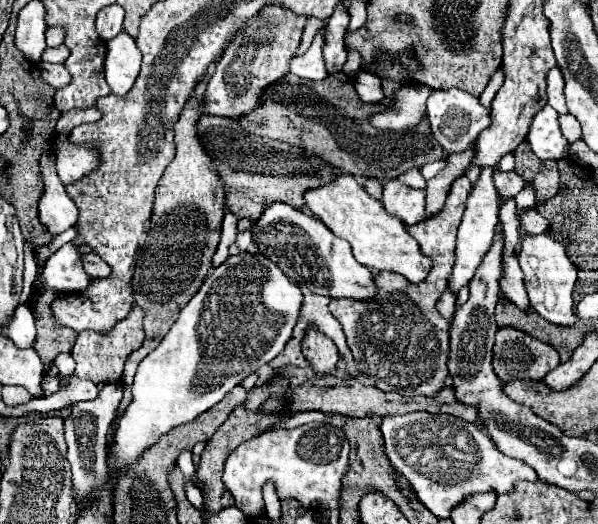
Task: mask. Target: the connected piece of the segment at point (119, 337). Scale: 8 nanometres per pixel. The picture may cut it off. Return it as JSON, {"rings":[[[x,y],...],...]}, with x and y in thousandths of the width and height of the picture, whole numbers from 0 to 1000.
{"rings":[[[222,584],[222,595],[216,595],[216,603],[209,611],[202,611],[202,618],[196,618],[196,626],[189,626],[189,634],[182,634],[182,641],[169,641],[166,634],[135,634],[129,641],[129,653],[119,672],[119,679],[129,691],[125,718],[139,721],[139,725],[152,725],[162,737],[202,725],[209,687],[216,683],[219,672],[226,672],[239,660],[239,649],[242,649],[239,595],[232,584]]]}

